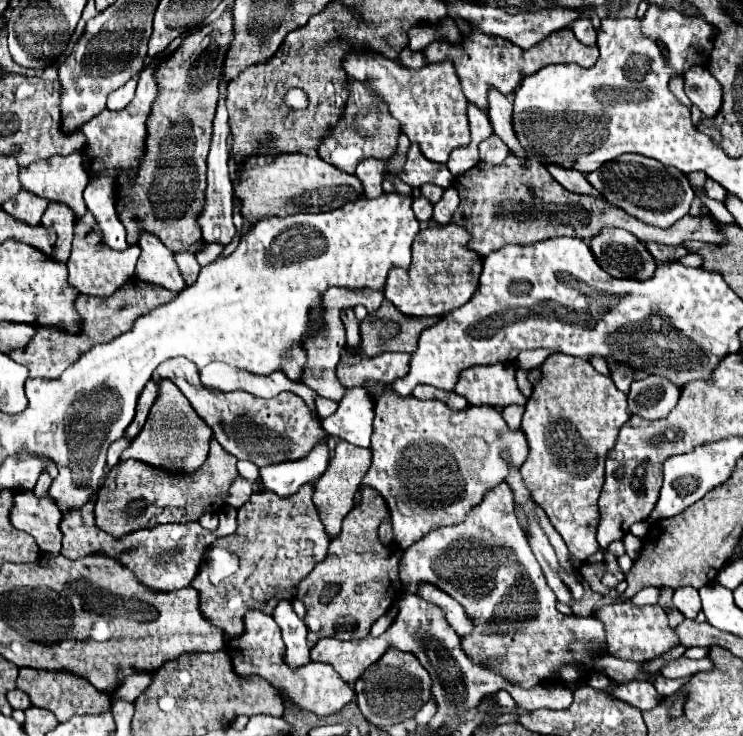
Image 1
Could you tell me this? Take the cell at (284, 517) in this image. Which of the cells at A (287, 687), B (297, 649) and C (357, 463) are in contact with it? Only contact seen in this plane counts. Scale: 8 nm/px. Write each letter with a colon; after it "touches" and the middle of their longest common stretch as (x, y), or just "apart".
A: touches (243, 623)
B: touches (277, 604)
C: touches (317, 514)

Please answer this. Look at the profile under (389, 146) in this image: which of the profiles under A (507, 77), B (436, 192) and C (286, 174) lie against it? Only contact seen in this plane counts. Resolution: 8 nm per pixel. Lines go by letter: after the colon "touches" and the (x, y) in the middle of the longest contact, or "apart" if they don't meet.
A: apart
B: apart
C: touches (334, 166)

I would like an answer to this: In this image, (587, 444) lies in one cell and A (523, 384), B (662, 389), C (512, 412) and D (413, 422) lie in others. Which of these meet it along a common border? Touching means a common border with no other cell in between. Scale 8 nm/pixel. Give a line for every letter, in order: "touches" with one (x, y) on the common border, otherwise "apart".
A: touches (531, 391)
B: touches (626, 404)
C: touches (521, 417)
D: touches (527, 449)

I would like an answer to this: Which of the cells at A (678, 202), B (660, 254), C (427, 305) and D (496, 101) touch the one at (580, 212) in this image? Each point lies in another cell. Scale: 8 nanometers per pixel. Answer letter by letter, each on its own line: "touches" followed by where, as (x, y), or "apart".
A: touches (638, 218)
B: touches (663, 243)
C: touches (470, 238)
D: touches (518, 156)

